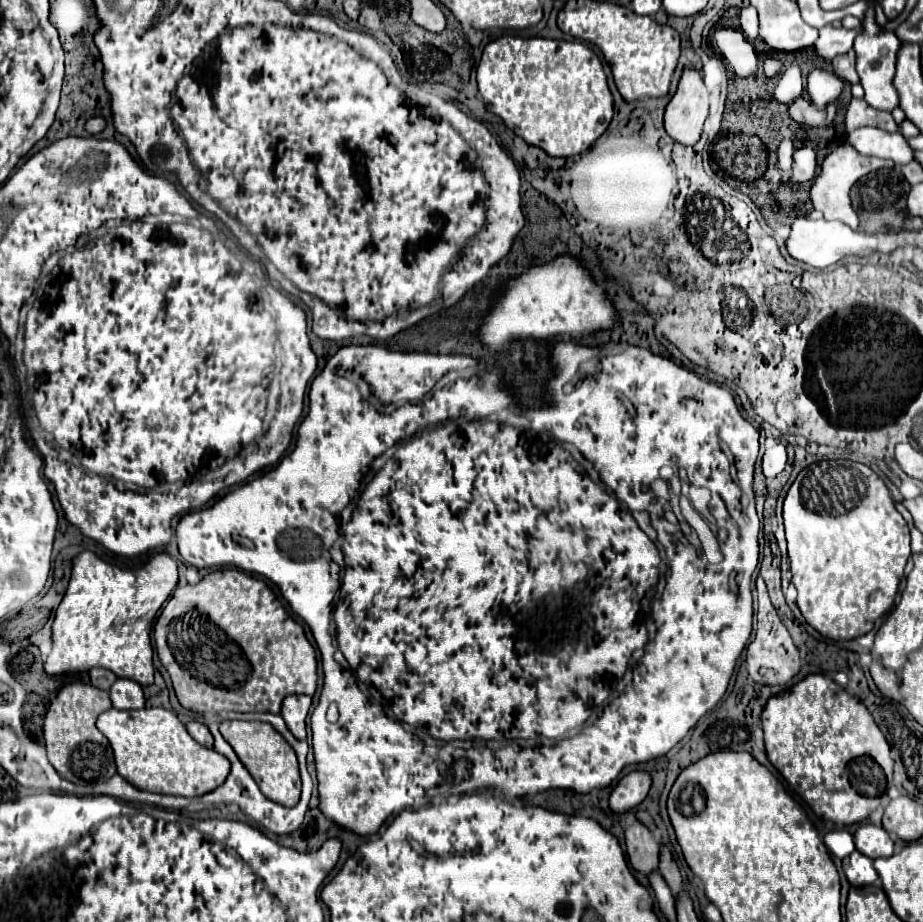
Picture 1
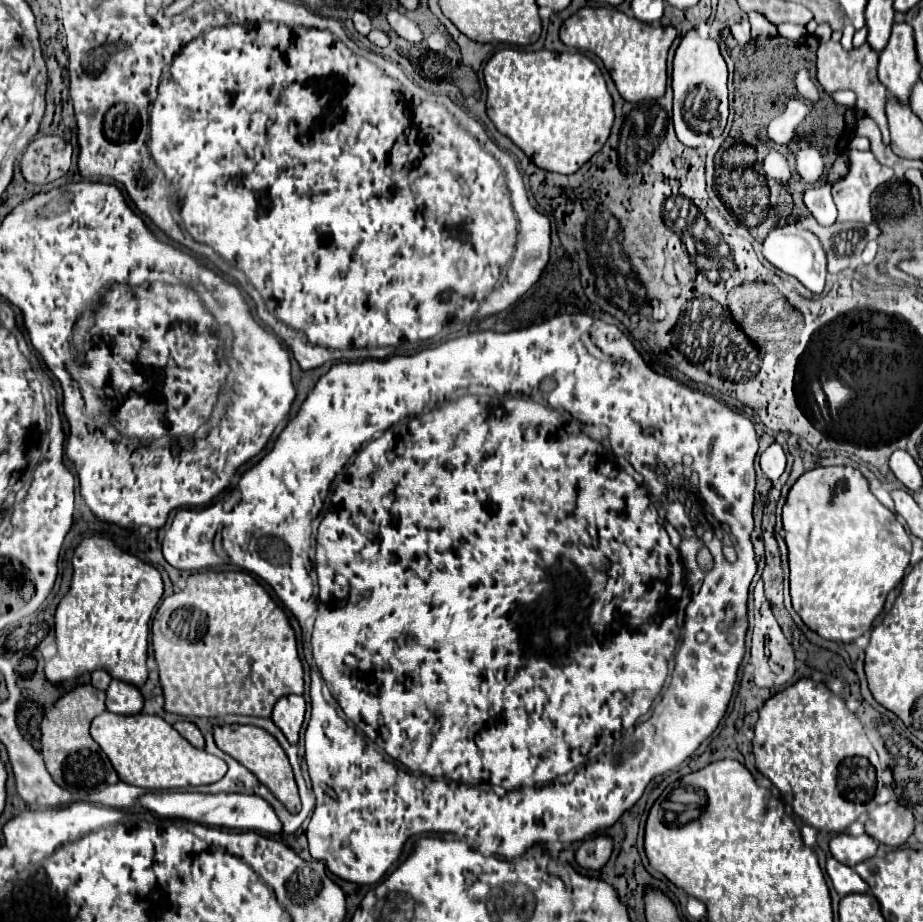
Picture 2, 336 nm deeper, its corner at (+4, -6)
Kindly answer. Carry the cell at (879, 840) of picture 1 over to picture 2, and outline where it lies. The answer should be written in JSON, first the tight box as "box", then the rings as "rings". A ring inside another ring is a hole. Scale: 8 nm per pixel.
{"box":[830,832,878,866],"rings":[[[844,832],[830,840],[832,856],[846,866],[856,866],[856,864],[876,856],[876,850],[878,850],[878,842],[868,834],[852,836],[852,834]]]}

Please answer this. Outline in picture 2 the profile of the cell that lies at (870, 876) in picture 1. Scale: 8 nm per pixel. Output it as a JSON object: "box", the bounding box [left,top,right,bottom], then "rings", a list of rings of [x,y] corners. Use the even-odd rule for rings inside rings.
{"box":[826,858,870,896],"rings":[[[828,858],[826,872],[840,896],[846,896],[852,892],[870,892],[868,884],[854,872],[854,868],[850,868],[846,864],[838,864],[838,860],[834,860],[834,858]]]}

